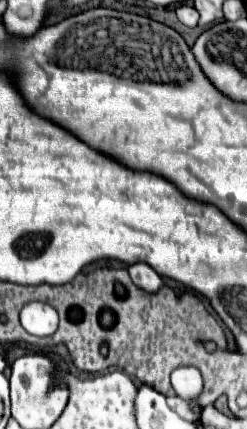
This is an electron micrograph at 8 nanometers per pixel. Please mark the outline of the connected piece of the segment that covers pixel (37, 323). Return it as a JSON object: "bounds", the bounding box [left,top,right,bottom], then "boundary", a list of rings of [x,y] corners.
{"bounds":[20,301,59,337],"boundary":[[[32,301],[22,308],[20,323],[28,333],[45,337],[56,332],[59,326],[59,316],[48,303]]]}

